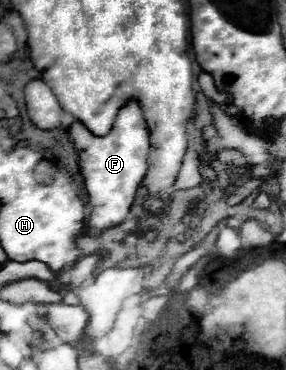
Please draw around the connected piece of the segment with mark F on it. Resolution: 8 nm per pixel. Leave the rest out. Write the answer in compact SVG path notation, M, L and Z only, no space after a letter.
M136 100L126 102L118 112L112 130L104 136L90 134L90 130L86 130L86 124L78 120L70 124L68 134L78 152L78 166L80 174L84 176L84 188L90 206L90 216L86 220L84 234L106 232L110 228L120 226L130 214L138 188L142 186L142 178L146 178L148 170L150 130L146 126L146 118L142 114L140 104Z

